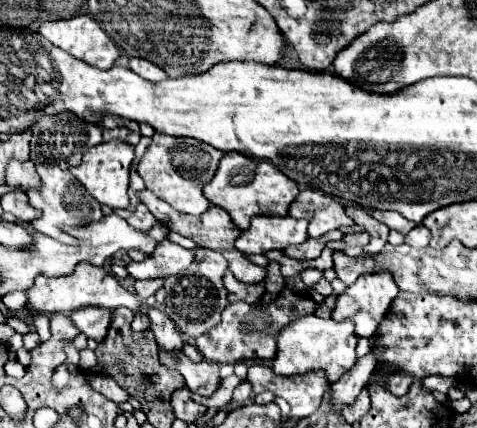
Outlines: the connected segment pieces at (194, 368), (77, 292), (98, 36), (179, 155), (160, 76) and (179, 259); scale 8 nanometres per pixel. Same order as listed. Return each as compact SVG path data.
M160 351L160 361L162 365L176 369L186 379L186 387L192 393L198 393L202 397L212 397L218 391L220 365L212 365L210 361L202 361L200 365L196 365L182 351L176 351L176 353Z
M86 261L76 265L74 273L72 275L66 275L66 277L56 277L56 279L50 279L50 277L44 277L44 275L38 275L34 285L26 291L28 297L30 297L30 303L28 307L30 309L36 309L36 311L46 311L46 313L64 313L64 311L76 311L76 309L82 309L82 307L88 307L88 305L94 305L94 307L104 307L104 309L118 309L118 307L128 307L132 309L134 313L140 311L140 301L134 293L126 291L118 281L116 277L112 277L104 267L96 267L96 265L88 265Z
M88 15L62 21L46 21L40 25L40 33L52 45L98 69L110 69L120 57L120 51L112 39Z
M154 133L152 145L146 149L136 171L144 179L146 189L152 191L162 201L170 203L174 209L190 215L200 215L210 207L210 201L202 195L202 187L214 177L216 167L224 153L204 145L200 141L186 141L180 137L168 137Z
M132 57L132 59L130 59L130 69L132 69L134 73L138 73L140 77L152 81L152 83L164 81L164 79L168 77L158 65L154 65L154 63L146 61L146 59L138 59L138 57Z
M162 241L150 257L146 257L140 263L132 261L126 267L134 279L156 279L156 277L178 275L192 261L194 261L192 251L180 247L172 241Z

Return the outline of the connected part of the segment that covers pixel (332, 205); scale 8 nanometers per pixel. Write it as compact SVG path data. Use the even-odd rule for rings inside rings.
M300 191L298 201L294 201L290 209L290 215L306 217L310 221L310 237L320 237L332 229L354 225L354 221L346 215L344 205L330 195L324 197L320 191Z

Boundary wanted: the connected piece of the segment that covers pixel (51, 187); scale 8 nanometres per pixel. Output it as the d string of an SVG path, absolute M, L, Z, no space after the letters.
M36 165L36 171L40 175L40 187L26 189L30 205L42 211L42 217L32 223L34 231L40 231L40 233L44 233L52 239L62 241L62 243L74 243L76 239L60 229L66 221L84 221L84 223L88 223L88 221L102 219L100 203L92 195L86 193L86 189L80 185L80 181L76 181L76 177L72 177L70 171L64 171L60 167L44 167L44 165Z

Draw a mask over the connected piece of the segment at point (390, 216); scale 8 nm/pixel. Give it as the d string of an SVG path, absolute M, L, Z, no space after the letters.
M382 211L382 219L380 219L380 223L388 225L390 229L400 231L402 235L406 235L406 233L416 225L414 221L408 221L408 219L404 219L400 213L394 213L394 211Z

